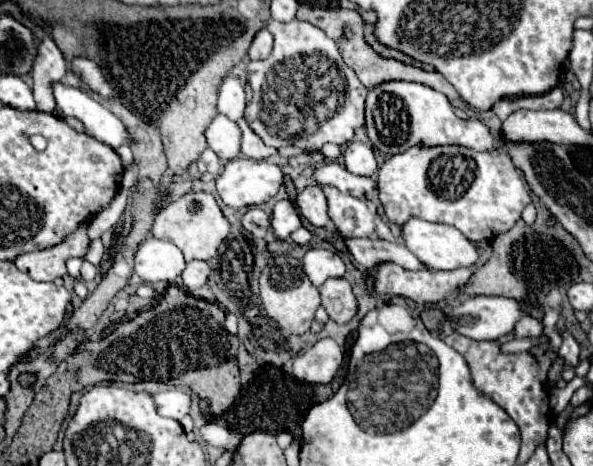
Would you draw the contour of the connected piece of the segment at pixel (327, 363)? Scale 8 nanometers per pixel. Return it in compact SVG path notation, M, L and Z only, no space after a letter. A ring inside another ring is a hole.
M319 339L293 361L293 375L305 383L329 383L343 363L343 349L333 339Z

